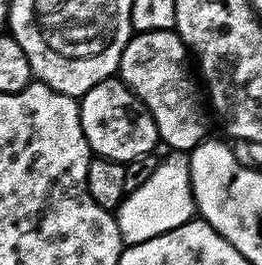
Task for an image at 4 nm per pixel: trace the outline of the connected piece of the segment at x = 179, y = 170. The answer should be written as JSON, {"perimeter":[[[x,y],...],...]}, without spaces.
{"perimeter":[[[170,153],[167,156],[167,159],[159,162],[152,177],[148,177],[148,181],[144,181],[144,185],[135,191],[129,192],[117,209],[116,218],[123,244],[152,241],[152,237],[160,237],[160,233],[168,233],[195,218],[189,158],[182,153]]]}

